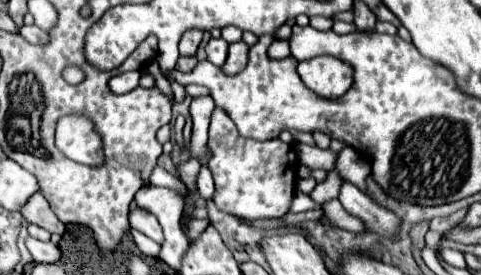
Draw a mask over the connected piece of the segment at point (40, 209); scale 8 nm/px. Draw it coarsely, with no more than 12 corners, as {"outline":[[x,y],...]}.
{"outline":[[41,193],[19,209],[21,217],[49,233],[65,233],[65,225],[49,209]]}

